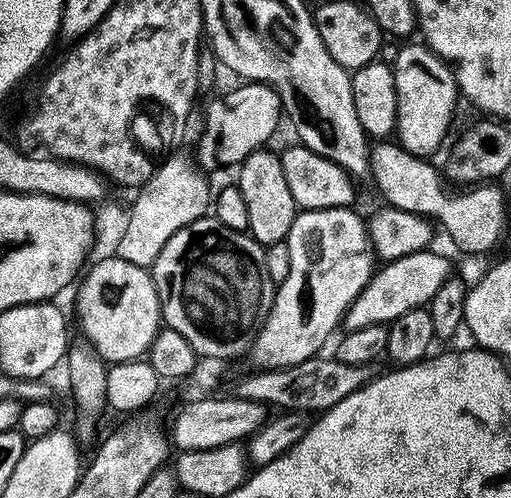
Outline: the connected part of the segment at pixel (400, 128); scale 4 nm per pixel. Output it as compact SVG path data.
M404 42L400 49L396 52L396 61L391 61L390 67L394 74L394 90L398 98L398 110L396 111L396 131L394 133L395 139L405 151L412 153L415 156L429 157L430 153L436 151L444 139L448 136L448 127L452 124L452 115L456 112L456 100L458 101L458 89L456 86L456 75L452 72L452 65L441 60L440 57L434 54L434 50L430 50L428 45L423 42L417 44L408 44L412 42Z

